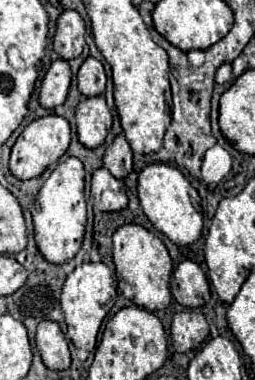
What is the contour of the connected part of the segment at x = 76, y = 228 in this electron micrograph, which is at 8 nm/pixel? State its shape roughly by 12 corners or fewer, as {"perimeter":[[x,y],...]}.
{"perimeter":[[60,162],[32,206],[50,264],[78,254],[86,228],[84,166]]}

